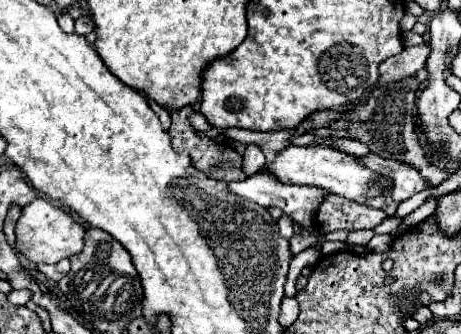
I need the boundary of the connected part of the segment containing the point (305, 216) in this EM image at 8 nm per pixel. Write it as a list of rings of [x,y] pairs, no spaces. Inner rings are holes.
[[[261,172],[243,182],[229,184],[229,188],[233,194],[253,200],[259,206],[281,208],[299,226],[305,228],[313,224],[313,216],[327,196],[327,192],[317,186],[279,184],[279,180],[275,180],[275,176],[271,176],[269,172]]]

